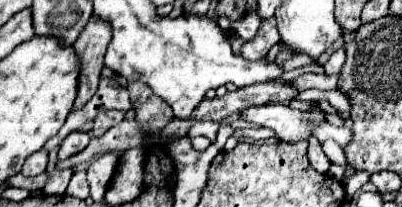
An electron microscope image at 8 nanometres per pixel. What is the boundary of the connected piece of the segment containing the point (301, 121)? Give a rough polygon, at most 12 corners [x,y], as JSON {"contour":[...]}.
{"contour":[[288,105],[242,111],[246,121],[268,127],[280,141],[298,143],[326,121],[320,107]]}

